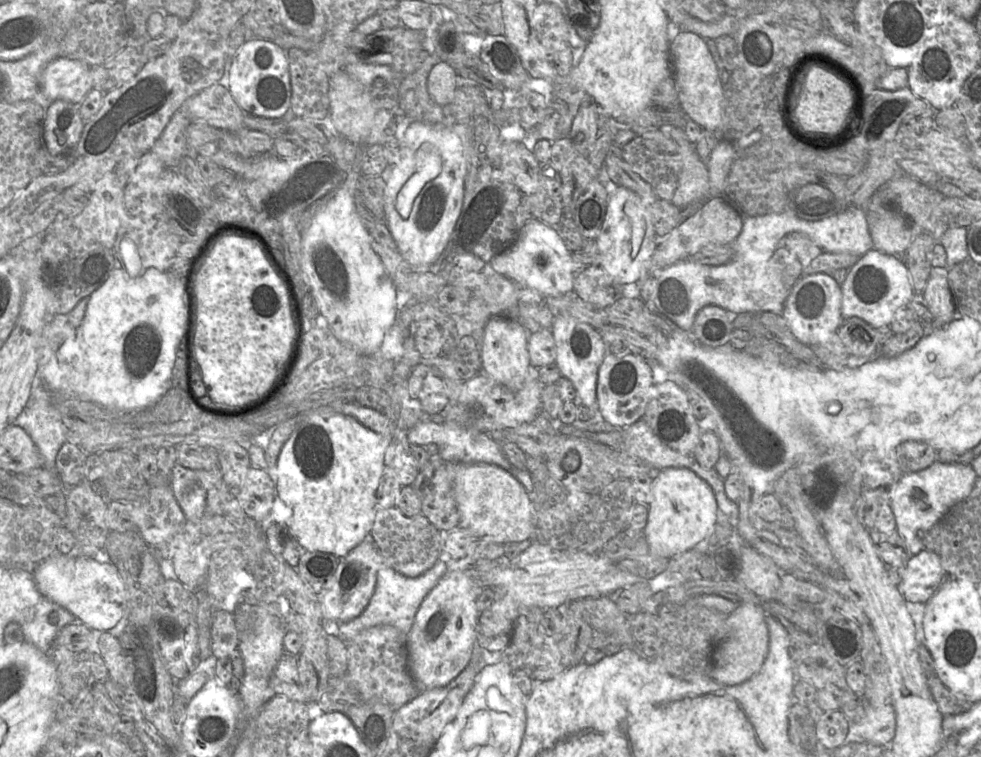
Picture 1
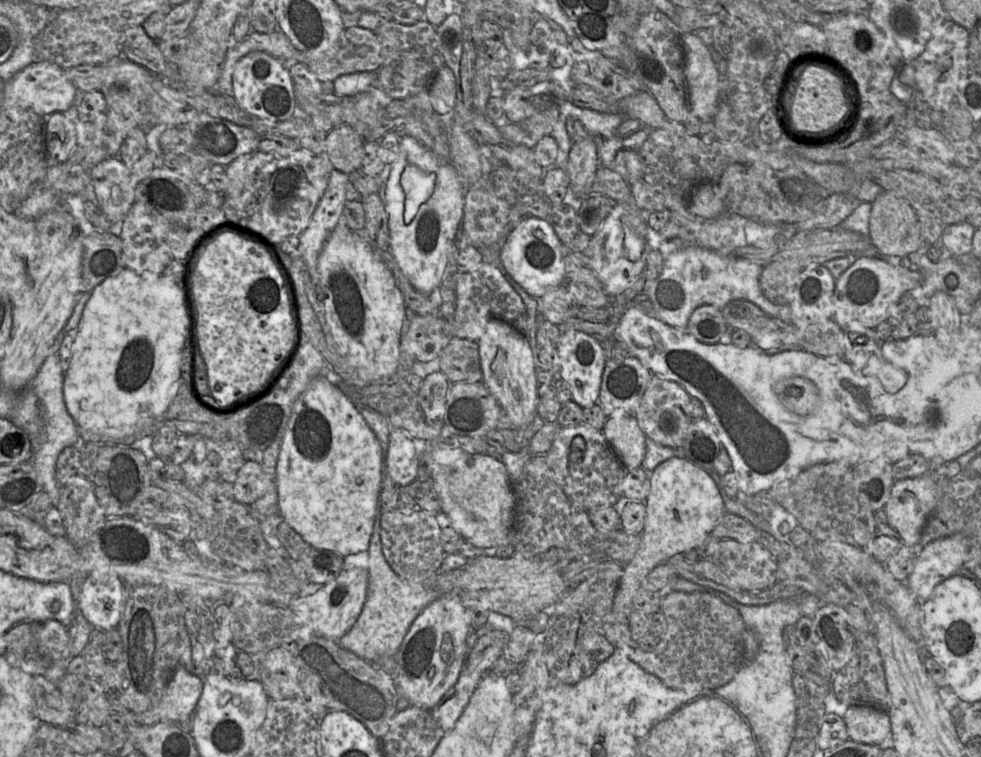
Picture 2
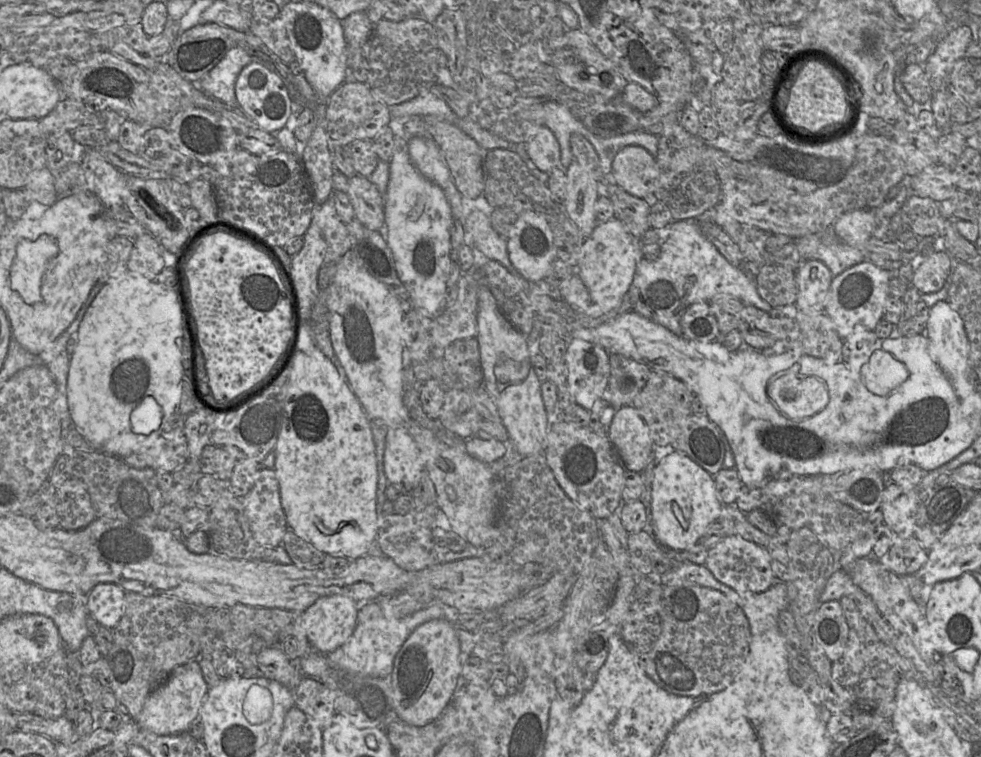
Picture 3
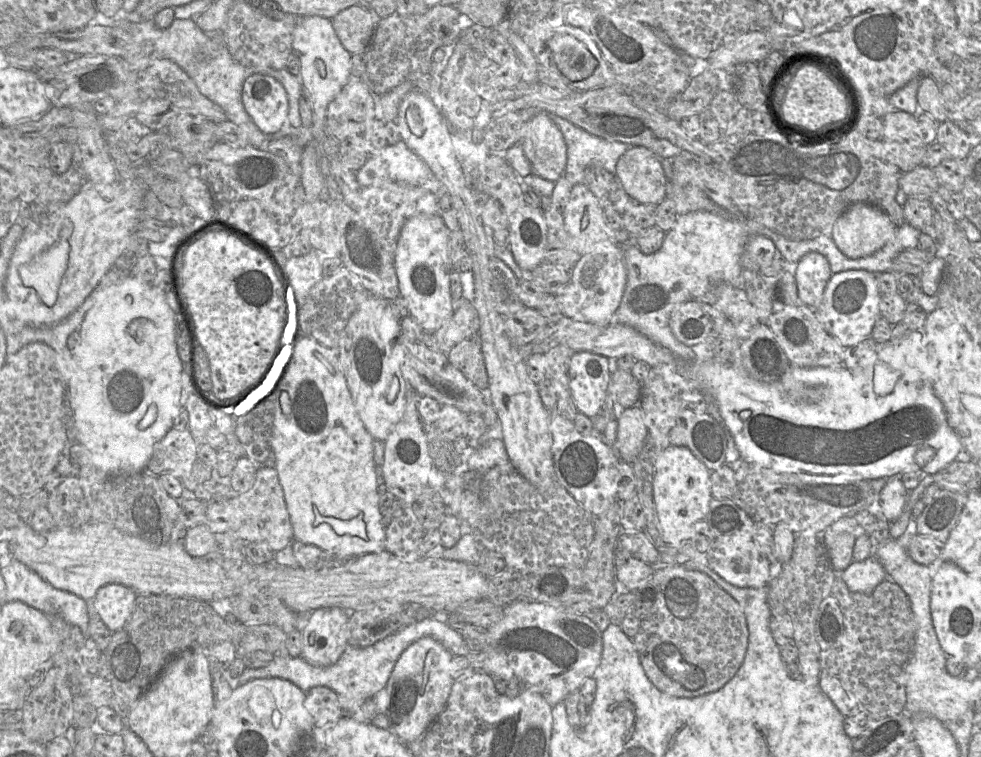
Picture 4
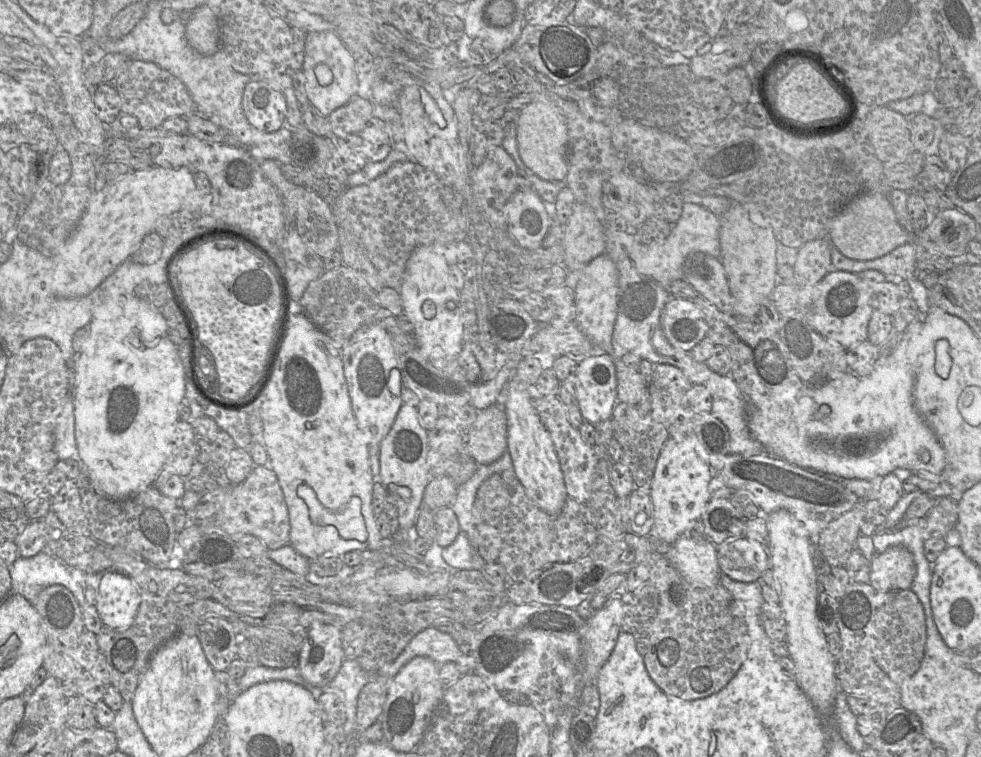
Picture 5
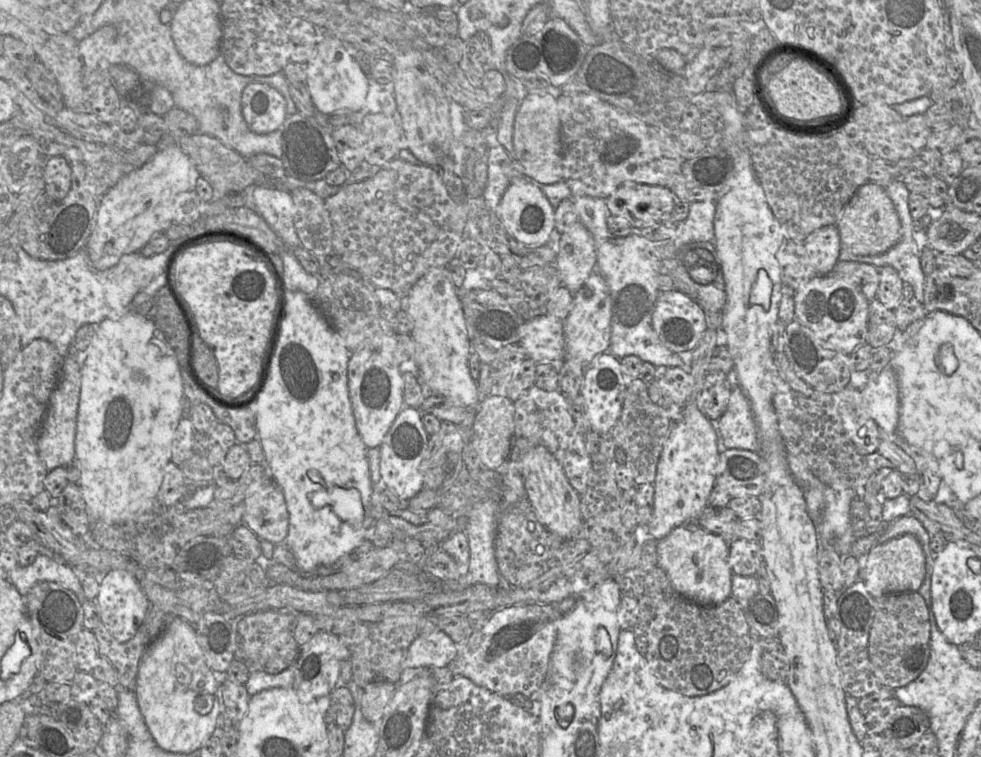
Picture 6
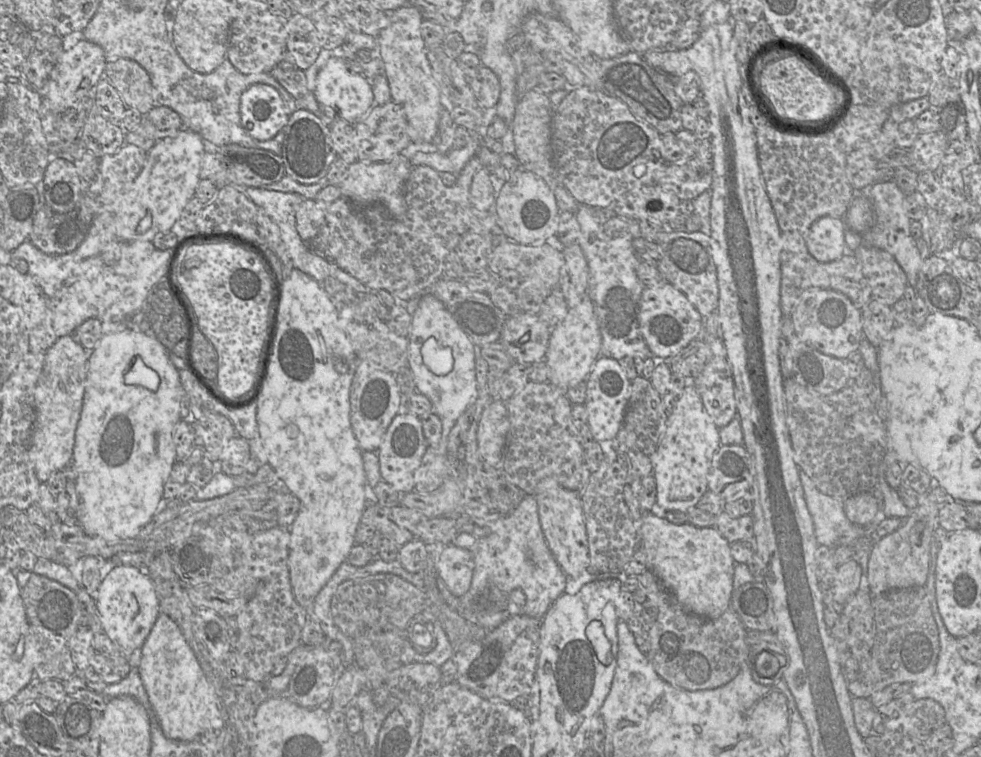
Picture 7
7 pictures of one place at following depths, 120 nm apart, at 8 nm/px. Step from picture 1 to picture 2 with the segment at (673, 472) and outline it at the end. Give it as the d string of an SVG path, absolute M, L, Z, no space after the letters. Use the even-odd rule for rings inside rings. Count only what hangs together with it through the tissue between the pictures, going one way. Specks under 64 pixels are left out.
M672 457L649 473L650 491L644 502L645 524L640 545L633 559L624 567L612 611L629 616L632 601L644 585L649 572L674 555L696 549L726 513L720 491L708 471L688 459Z

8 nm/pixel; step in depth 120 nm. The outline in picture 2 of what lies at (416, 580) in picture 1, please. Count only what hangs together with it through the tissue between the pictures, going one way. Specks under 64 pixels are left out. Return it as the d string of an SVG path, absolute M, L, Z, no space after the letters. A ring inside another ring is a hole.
M378 499L373 530L368 546L368 586L360 615L350 630L338 643L358 657L374 662L380 657L395 657L406 633L419 613L431 602L442 596L423 582L412 582L399 577L386 561L381 545L380 520L383 514Z

